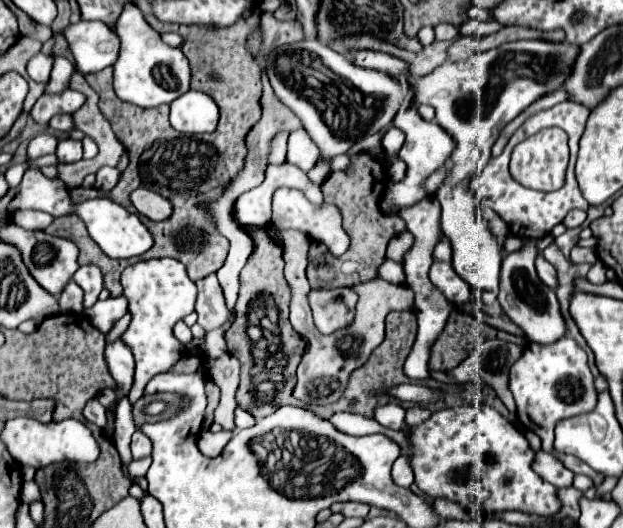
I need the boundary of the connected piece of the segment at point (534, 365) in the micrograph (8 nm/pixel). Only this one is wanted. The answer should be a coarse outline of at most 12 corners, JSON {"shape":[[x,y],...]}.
{"shape":[[570,335],[526,343],[510,369],[518,419],[554,451],[556,423],[598,403]]}

